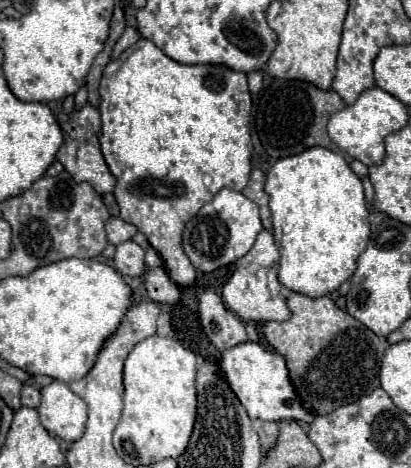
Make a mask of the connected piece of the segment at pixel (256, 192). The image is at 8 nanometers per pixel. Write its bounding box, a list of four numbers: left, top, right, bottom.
[242,169,272,231]

